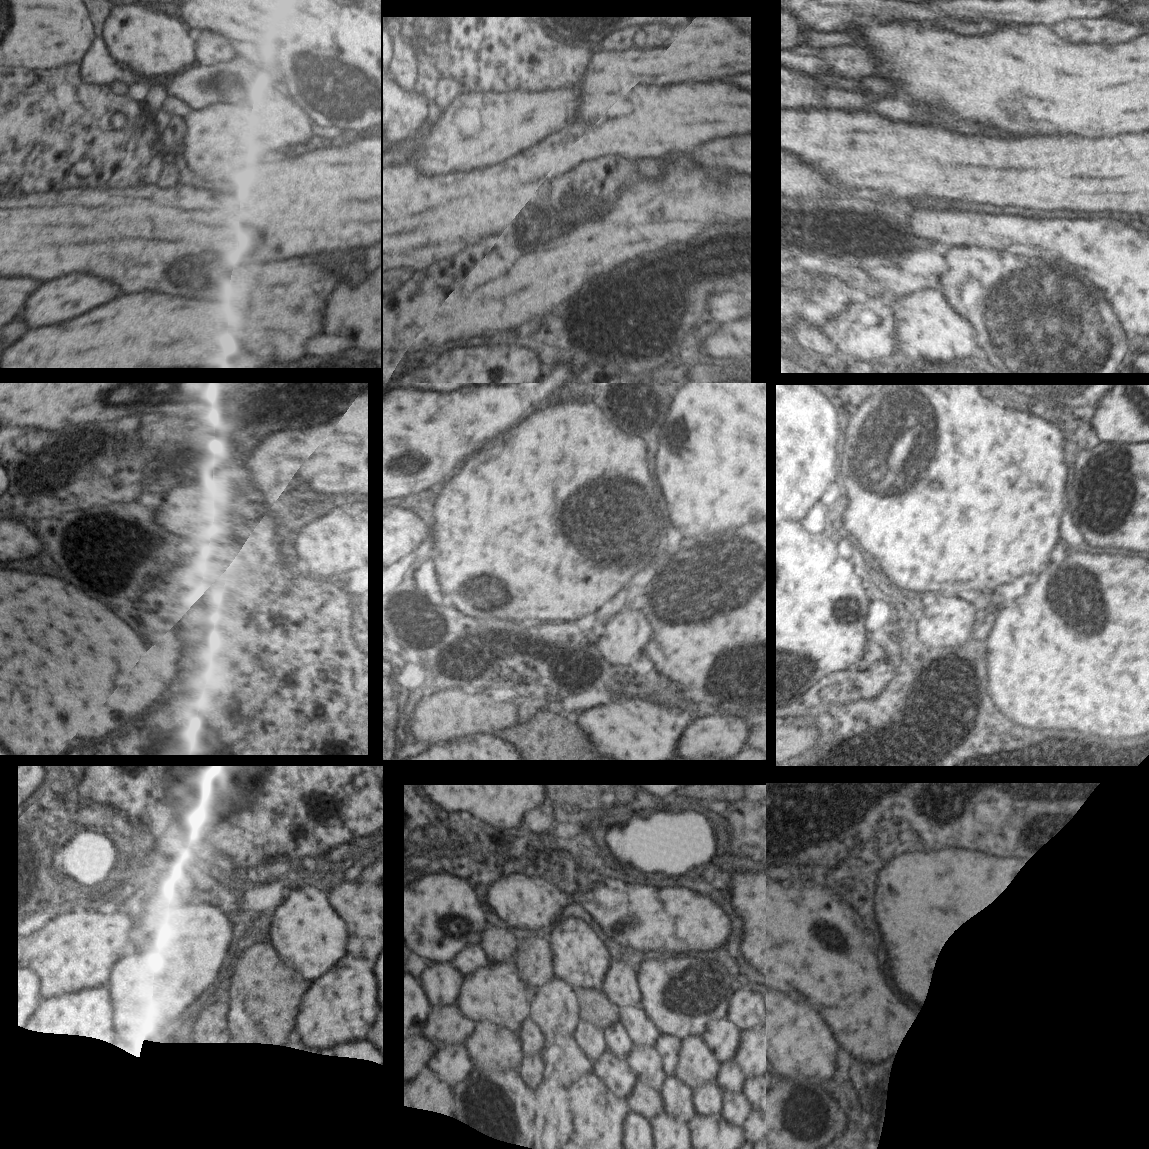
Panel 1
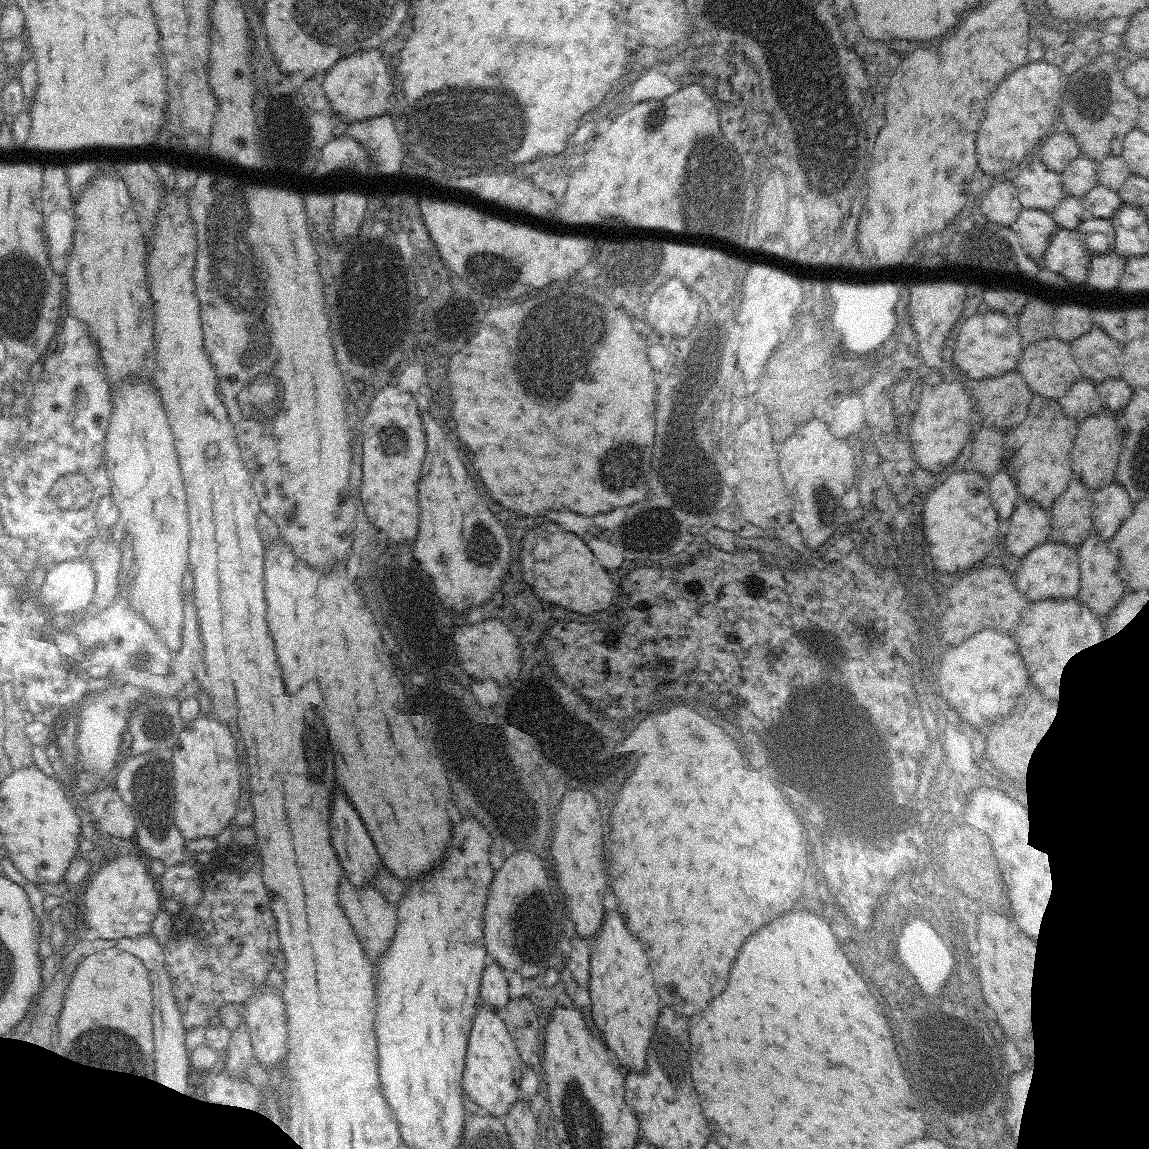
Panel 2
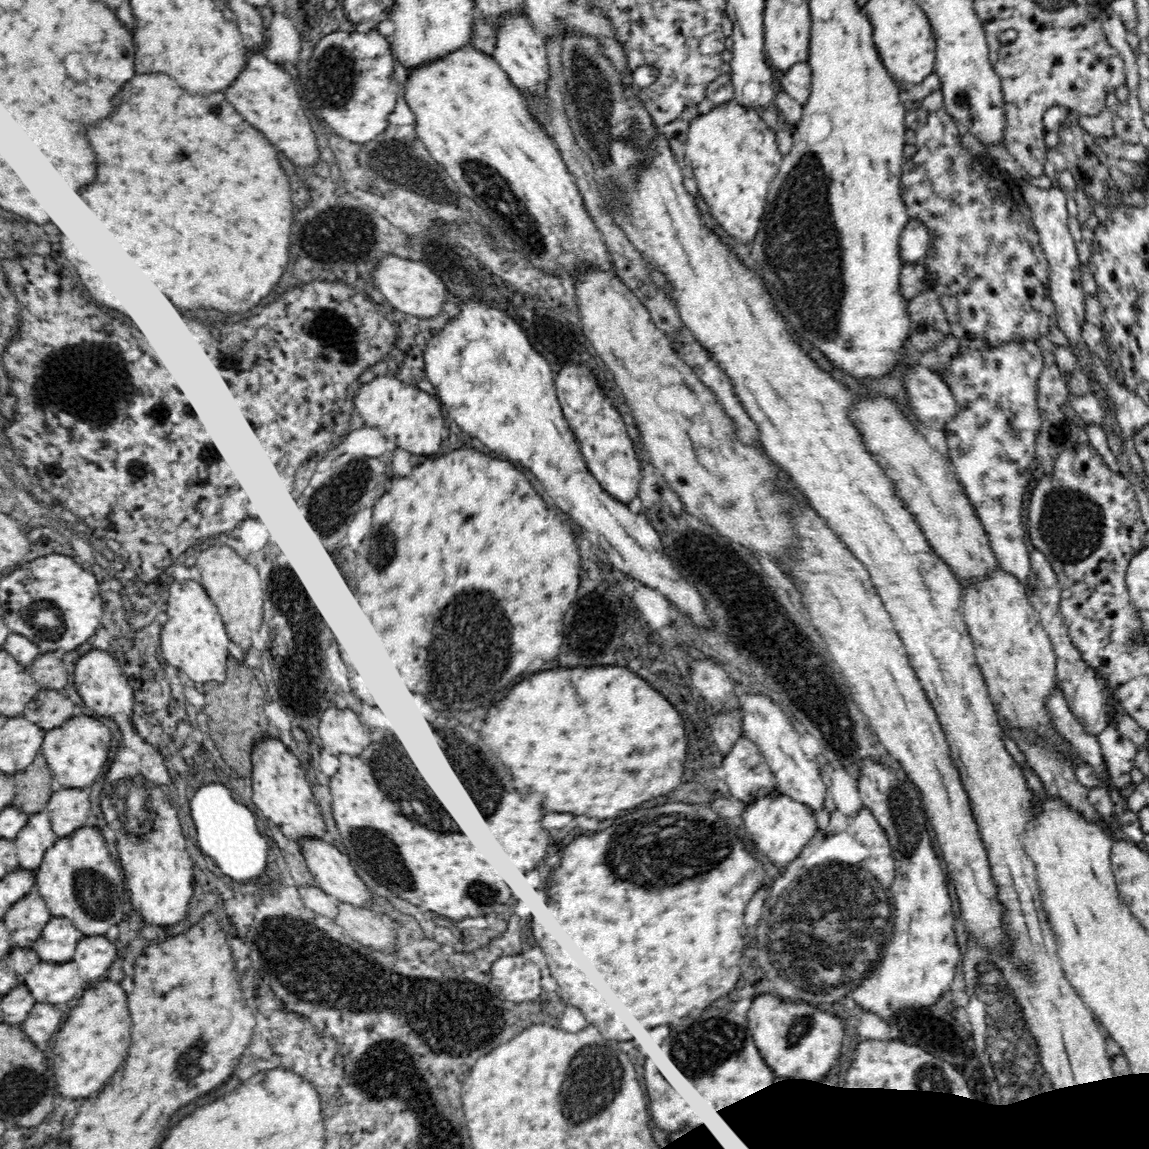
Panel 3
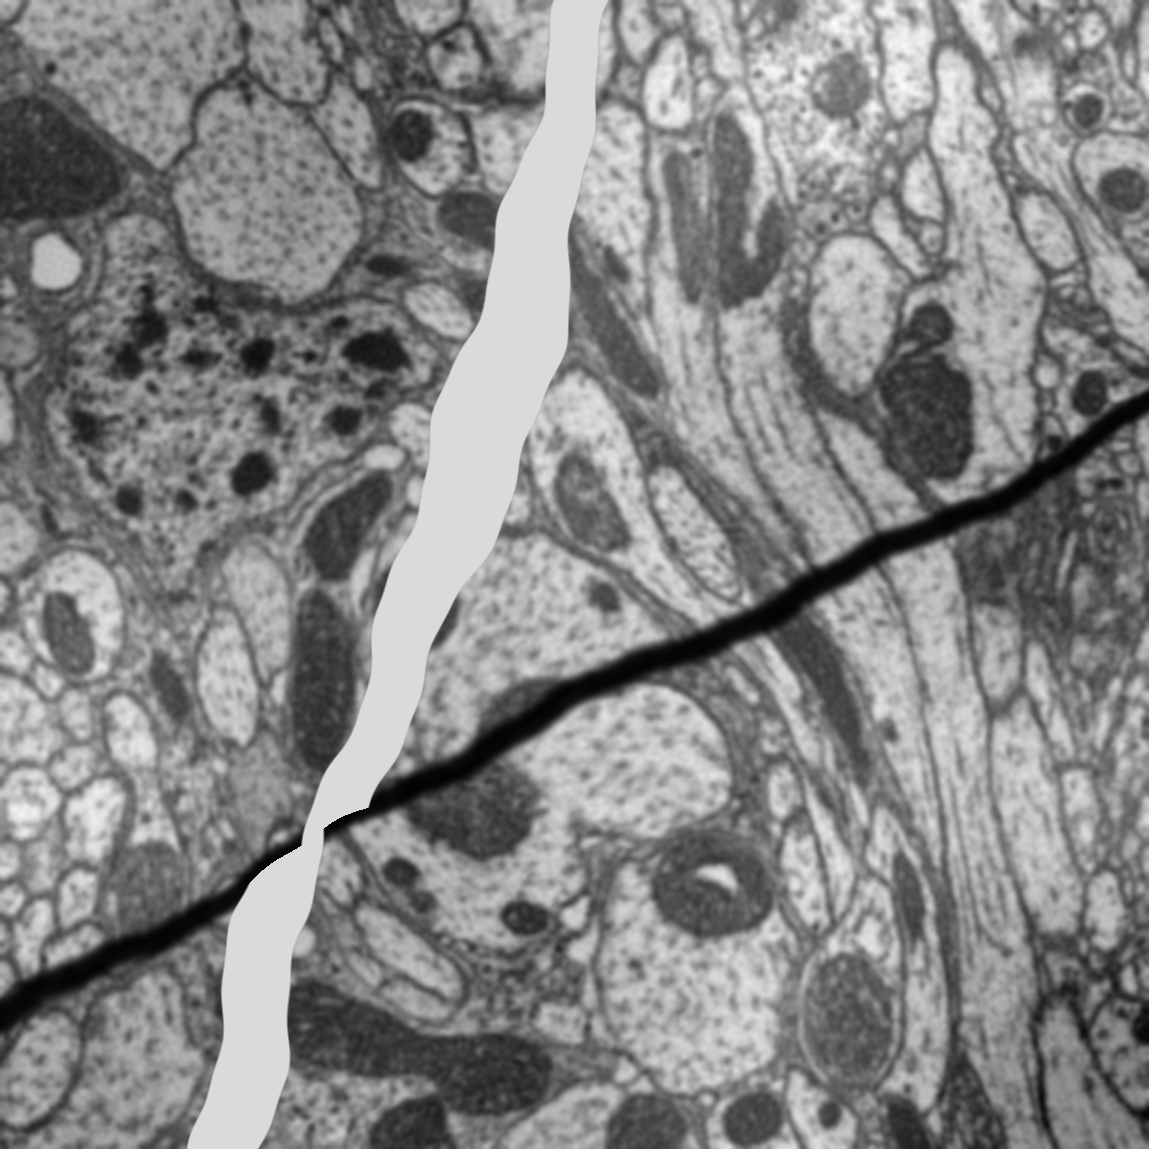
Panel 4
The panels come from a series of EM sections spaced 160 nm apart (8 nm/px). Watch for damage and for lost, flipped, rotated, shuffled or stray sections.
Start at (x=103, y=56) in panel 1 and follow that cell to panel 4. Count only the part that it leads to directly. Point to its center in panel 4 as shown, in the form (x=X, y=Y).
(x=885, y=218)

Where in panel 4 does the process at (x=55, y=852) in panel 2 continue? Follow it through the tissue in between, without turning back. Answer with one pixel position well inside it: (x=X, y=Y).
(x=1047, y=229)

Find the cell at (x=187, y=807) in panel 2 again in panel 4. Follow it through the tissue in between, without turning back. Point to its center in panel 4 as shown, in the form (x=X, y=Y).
(x=857, y=284)

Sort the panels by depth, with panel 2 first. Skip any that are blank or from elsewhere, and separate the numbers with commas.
2, 1, 3, 4

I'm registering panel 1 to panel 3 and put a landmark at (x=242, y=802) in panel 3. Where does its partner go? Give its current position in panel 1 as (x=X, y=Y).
(x=667, y=806)

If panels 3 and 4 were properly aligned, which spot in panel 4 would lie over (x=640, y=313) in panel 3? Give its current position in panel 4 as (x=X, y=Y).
(x=734, y=437)

